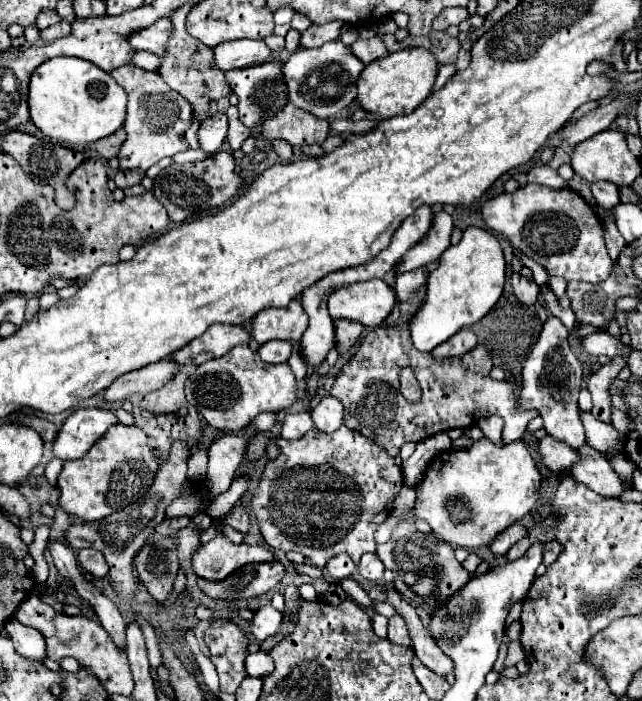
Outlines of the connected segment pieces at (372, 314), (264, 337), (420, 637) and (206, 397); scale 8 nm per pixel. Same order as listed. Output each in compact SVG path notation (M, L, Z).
M382 279L364 283L352 283L344 289L336 289L328 297L330 317L358 321L364 327L380 327L396 305L396 291Z
M294 299L292 305L284 309L262 309L252 319L252 337L262 345L272 339L300 341L306 331L308 315L302 309L300 299Z
M392 585L384 587L384 597L386 597L386 603L390 603L394 607L394 611L398 615L402 615L402 619L406 621L406 627L408 627L408 633L412 639L412 649L420 657L420 661L440 677L452 675L454 665L452 665L450 657L444 655L442 649L436 645L430 631L424 627L420 615L416 613L416 607L412 603L408 603L404 597L400 597L400 593L396 593L392 589Z
M238 345L224 357L196 367L186 381L184 393L188 403L208 421L208 425L224 433L240 433L248 429L260 413L284 413L292 409L298 401L296 391L296 379L288 363L264 363L248 345Z

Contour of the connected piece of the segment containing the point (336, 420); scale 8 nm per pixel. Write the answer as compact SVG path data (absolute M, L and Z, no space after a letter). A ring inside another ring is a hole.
M324 397L314 409L312 409L312 421L314 427L322 433L332 433L338 427L342 427L344 421L344 407L336 397Z

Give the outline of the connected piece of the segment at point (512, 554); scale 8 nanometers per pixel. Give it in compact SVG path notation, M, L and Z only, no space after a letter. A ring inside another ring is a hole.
M526 537L526 539L522 539L522 541L518 541L516 545L512 545L512 549L506 553L506 559L508 561L516 561L516 559L520 559L524 553L526 553L526 549L532 545L532 541Z

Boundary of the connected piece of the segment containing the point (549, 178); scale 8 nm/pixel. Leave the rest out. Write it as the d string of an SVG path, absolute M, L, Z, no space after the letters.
M548 165L530 169L528 171L528 183L544 185L544 187L550 187L550 189L564 189L564 187L568 187L568 183L558 175L558 171L548 167Z

